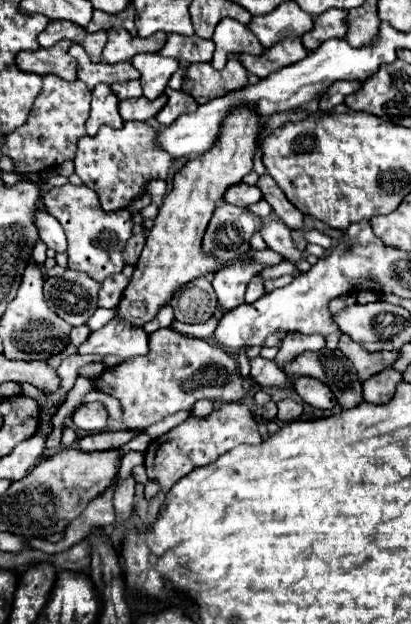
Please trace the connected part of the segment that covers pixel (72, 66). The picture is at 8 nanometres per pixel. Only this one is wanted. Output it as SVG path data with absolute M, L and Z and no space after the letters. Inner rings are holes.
M61 40L51 48L39 48L37 52L19 52L17 54L17 66L23 72L33 74L55 74L63 80L75 80L77 78L77 62L67 54L71 40Z

